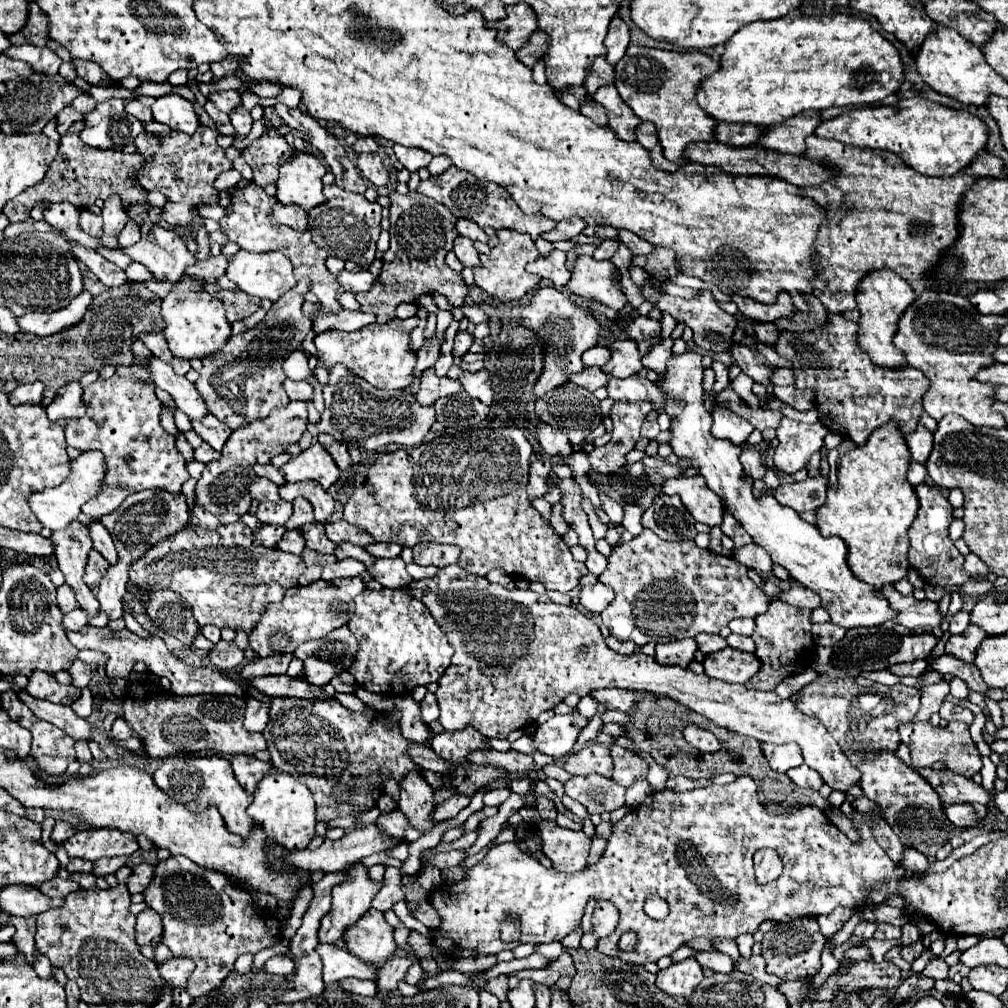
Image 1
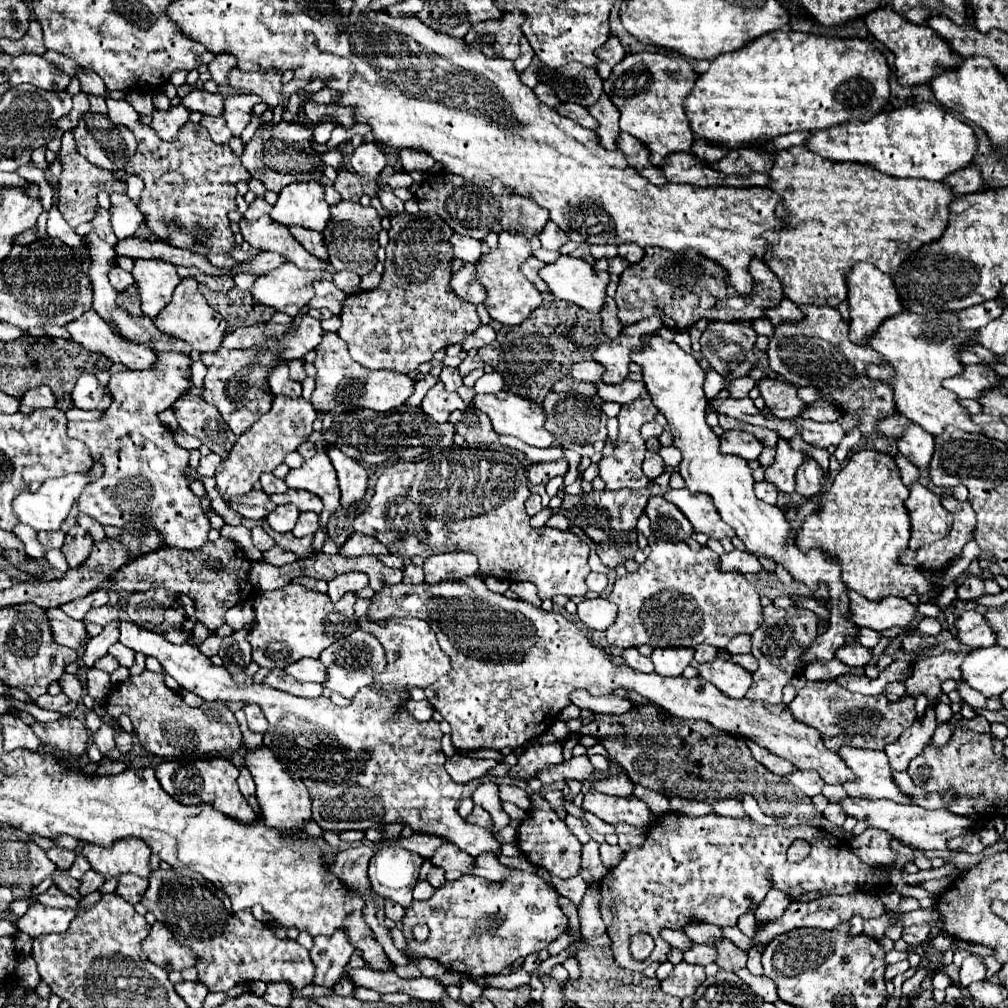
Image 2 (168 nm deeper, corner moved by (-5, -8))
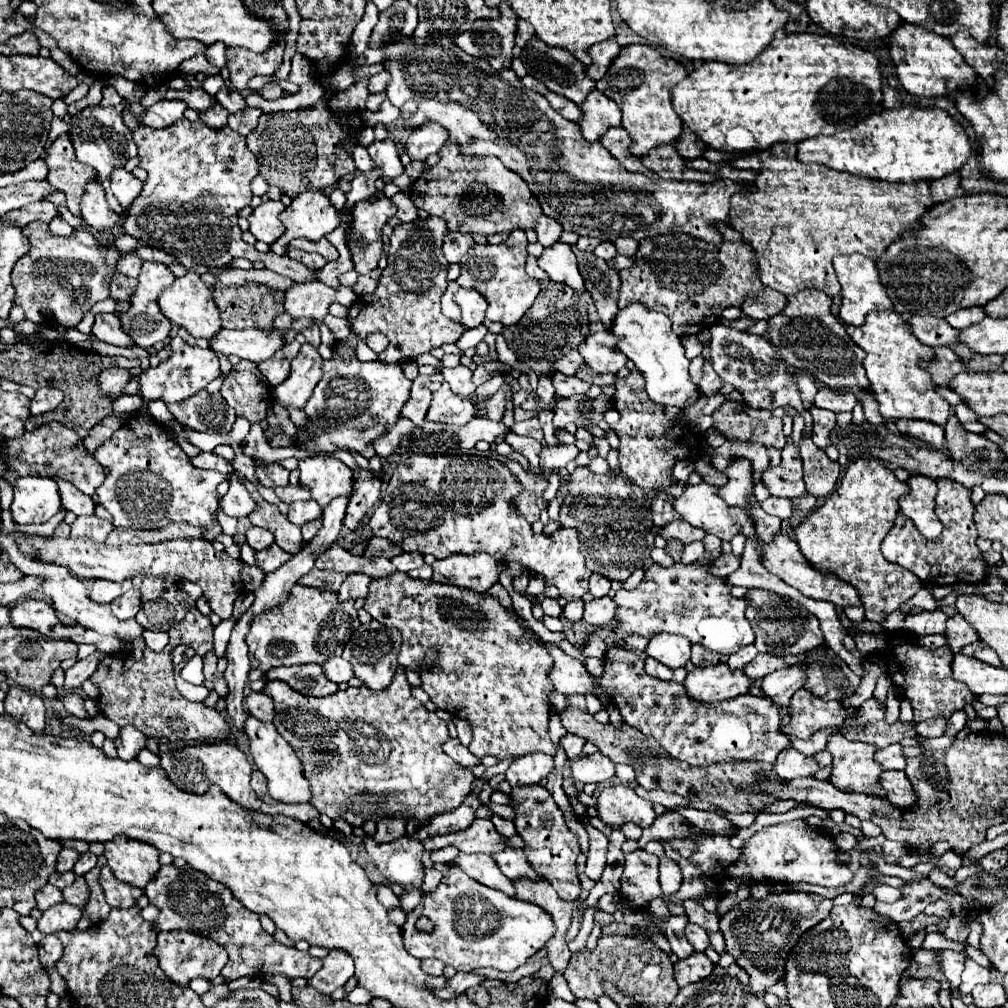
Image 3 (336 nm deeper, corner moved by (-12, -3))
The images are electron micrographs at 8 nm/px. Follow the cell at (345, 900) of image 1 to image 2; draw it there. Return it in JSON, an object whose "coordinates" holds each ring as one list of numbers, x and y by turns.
{"coordinates":[[337,930,333,936,317,936,315,946,311,948,311,960,315,964,313,984,333,988,333,984,341,978,353,950,355,948,343,930]]}

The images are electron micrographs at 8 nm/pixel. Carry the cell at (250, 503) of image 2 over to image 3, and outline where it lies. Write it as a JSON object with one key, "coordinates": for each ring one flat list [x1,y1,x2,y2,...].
{"coordinates":[[232,471,228,475,228,483,230,483,230,489,222,497,222,509,224,509,224,513,230,515,230,517,238,517,238,519,250,515,258,505,252,499,250,491,246,489,246,485,242,483,242,479,238,477,236,471]]}

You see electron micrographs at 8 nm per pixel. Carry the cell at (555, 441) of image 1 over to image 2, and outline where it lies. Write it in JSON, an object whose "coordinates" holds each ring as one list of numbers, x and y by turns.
{"coordinates":[[481,394,475,398,475,406,491,418,497,434,515,436,535,448,553,446,553,436,543,428,545,414,541,404,517,394]]}

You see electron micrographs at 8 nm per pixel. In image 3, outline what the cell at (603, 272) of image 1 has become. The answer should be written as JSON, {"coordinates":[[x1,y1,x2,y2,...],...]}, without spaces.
{"coordinates":[[556,243,552,247,548,247,540,257,538,257,538,265,548,273,548,277,556,283,564,283,568,287,572,287,574,291,584,293,584,281,582,275,578,271,578,261,576,255,572,251,570,245,566,243]]}

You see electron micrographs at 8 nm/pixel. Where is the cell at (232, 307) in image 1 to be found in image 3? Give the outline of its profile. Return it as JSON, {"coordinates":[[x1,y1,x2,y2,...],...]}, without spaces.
{"coordinates":[[216,283,212,287,212,297,214,297,214,303,218,305,218,309,222,311,222,325,226,329,246,329,246,327,270,329,276,315,280,315,284,311,284,291,268,289,264,285,244,285,244,287,230,285,228,287,228,285]]}

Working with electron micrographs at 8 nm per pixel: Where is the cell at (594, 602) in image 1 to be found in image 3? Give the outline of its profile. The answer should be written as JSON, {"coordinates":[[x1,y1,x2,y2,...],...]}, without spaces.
{"coordinates":[[600,597,600,599,592,599,584,605,584,619,594,625,594,627,600,627,600,625,608,625,612,619,614,619,614,613,616,613,618,605,610,599,610,597]]}

